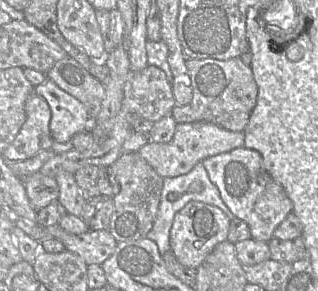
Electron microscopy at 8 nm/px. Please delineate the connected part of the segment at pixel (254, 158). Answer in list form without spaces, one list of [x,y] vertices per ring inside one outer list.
[[[245,147],[206,158],[202,161],[210,181],[218,188],[220,196],[232,214],[248,225],[251,238],[268,243],[275,229],[292,212],[293,204],[284,189],[265,170],[260,153]]]

